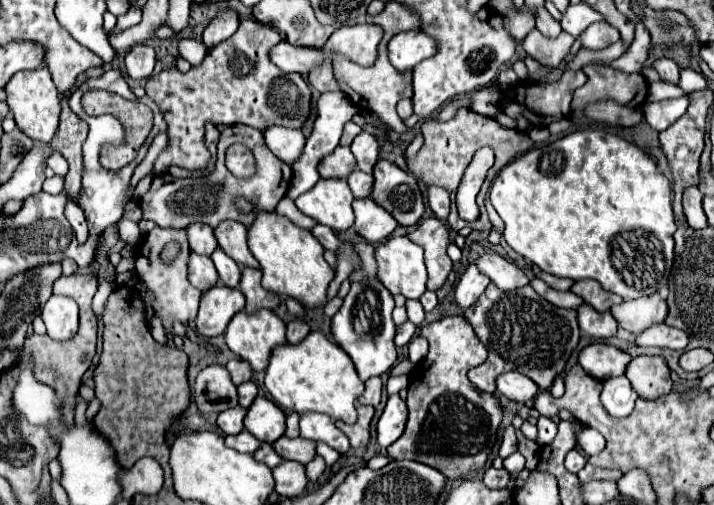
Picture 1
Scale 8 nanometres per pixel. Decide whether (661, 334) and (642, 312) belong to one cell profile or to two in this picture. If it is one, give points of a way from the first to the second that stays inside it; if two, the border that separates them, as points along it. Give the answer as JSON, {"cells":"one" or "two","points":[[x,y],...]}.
{"cells":"two","points":[[633,337],[640,335],[643,331],[645,331],[645,329],[648,329],[653,325],[665,322]]}

